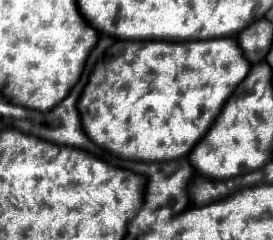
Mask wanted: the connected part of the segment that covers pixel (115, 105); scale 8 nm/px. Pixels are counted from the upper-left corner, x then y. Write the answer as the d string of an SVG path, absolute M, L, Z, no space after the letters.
M235 39L213 41L115 41L103 59L97 61L77 109L85 135L99 147L129 161L173 161L187 157L193 145L209 131L229 93L245 79L249 63L241 57Z

